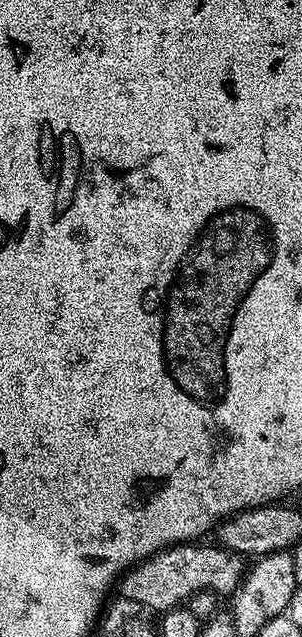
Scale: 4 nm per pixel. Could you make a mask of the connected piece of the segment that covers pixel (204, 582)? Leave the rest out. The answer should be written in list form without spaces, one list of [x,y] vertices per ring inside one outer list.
[[[204,544],[170,546],[142,560],[137,566],[132,566],[118,579],[119,597],[134,600],[145,611],[163,612],[187,603],[194,592],[210,590],[217,596],[231,595],[246,573],[245,559],[219,544],[200,545]]]

